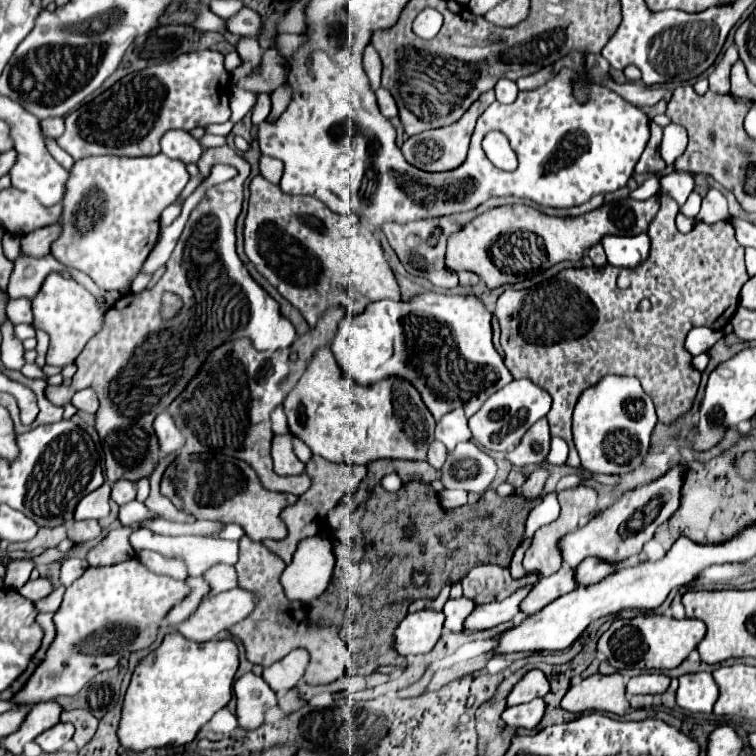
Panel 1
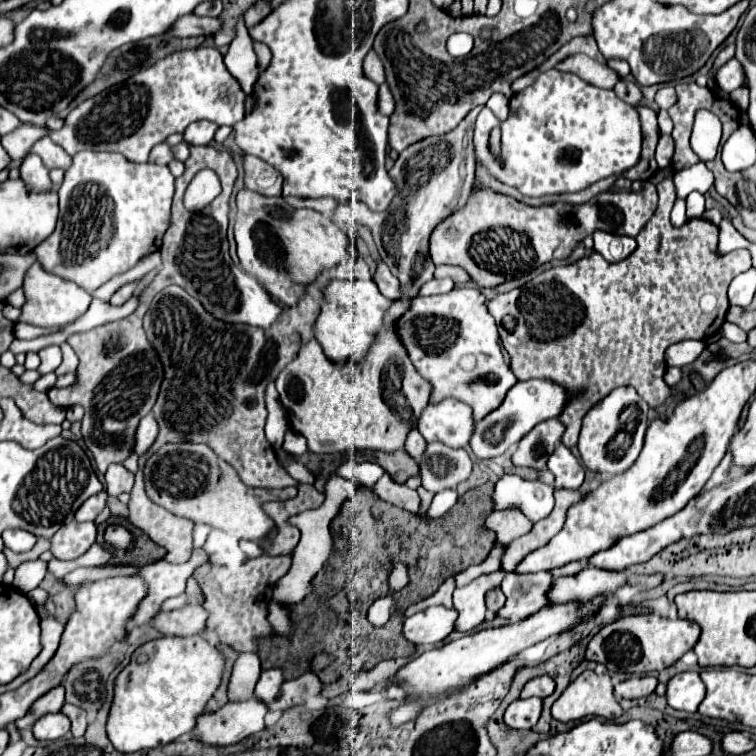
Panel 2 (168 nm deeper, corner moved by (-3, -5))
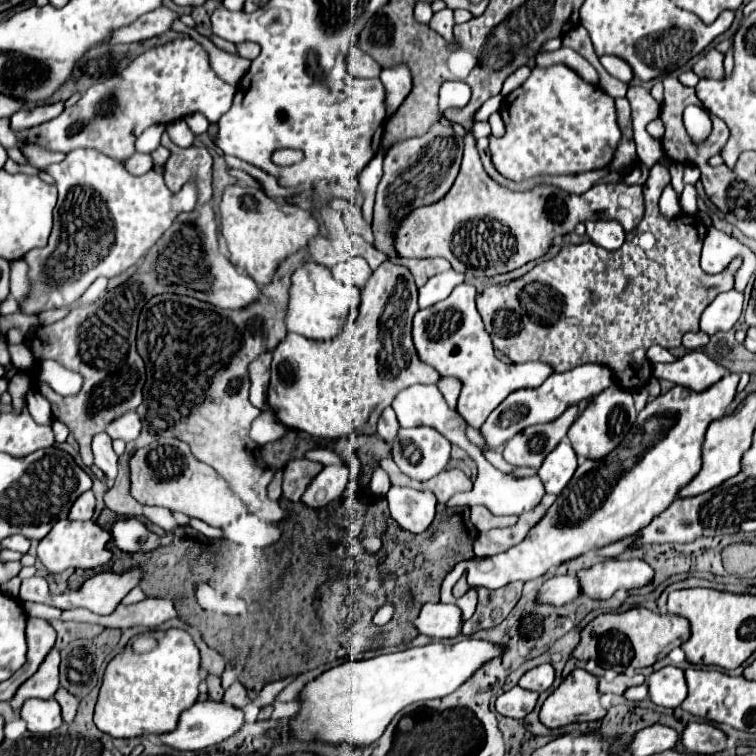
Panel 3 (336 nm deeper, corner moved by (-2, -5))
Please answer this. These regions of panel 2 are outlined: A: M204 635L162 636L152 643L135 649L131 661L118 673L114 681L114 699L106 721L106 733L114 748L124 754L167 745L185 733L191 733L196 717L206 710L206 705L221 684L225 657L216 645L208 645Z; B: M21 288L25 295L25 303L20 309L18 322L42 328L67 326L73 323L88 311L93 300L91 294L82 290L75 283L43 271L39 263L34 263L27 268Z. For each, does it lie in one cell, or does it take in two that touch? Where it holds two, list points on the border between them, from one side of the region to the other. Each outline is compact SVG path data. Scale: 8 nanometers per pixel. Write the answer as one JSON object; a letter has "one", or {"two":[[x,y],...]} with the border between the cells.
{"A":"one","B":"one"}

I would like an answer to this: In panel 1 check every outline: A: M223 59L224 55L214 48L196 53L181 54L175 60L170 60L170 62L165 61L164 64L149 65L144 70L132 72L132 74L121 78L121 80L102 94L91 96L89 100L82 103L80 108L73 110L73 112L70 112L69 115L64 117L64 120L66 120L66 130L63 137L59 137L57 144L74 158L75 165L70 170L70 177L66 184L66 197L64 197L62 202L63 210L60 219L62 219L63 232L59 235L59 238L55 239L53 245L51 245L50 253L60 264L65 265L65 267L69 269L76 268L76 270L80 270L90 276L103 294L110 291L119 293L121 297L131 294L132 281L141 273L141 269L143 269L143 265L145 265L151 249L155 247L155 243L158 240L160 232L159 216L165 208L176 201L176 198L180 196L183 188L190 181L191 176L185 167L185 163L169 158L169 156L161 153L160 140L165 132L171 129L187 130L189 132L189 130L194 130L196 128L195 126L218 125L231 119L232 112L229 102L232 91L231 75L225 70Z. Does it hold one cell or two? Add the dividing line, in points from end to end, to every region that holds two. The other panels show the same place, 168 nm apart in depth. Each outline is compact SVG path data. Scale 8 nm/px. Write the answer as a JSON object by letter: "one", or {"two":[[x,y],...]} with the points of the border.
{"A":{"two":[[160,153],[142,156],[99,154],[83,157],[75,161]]}}

